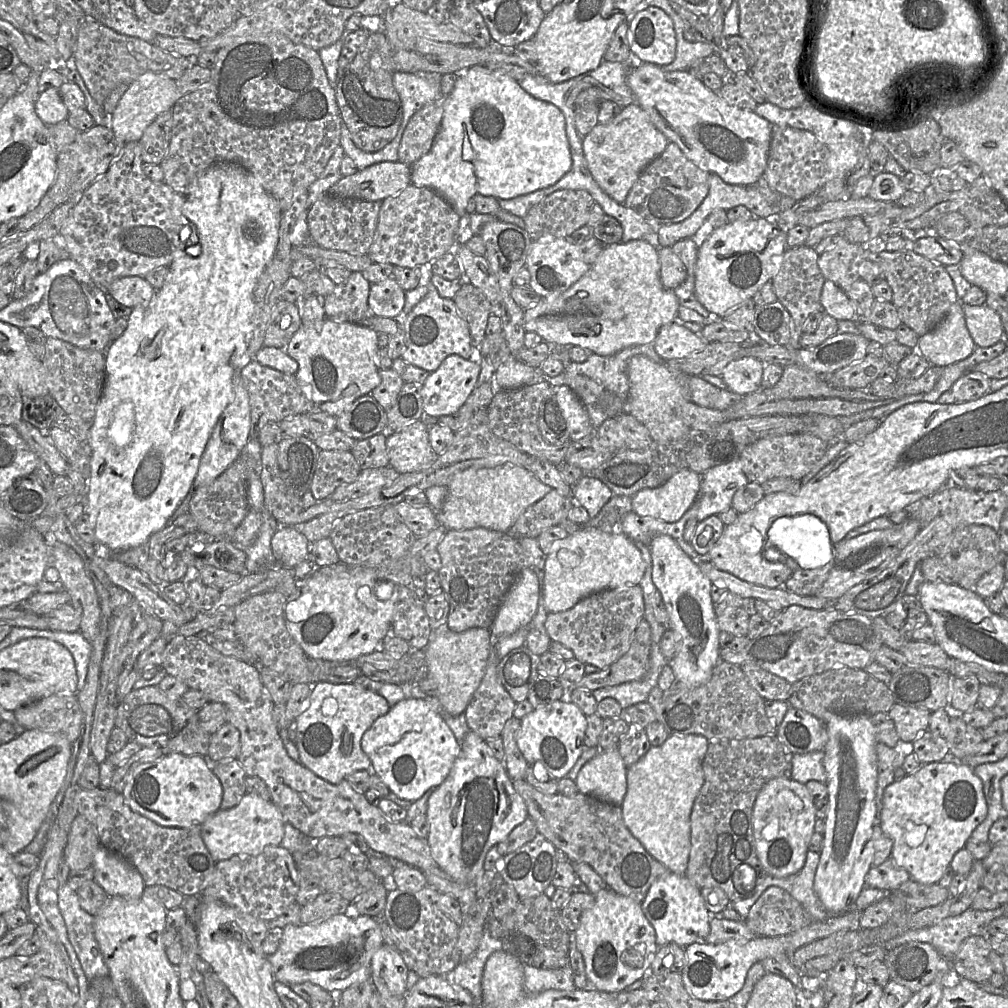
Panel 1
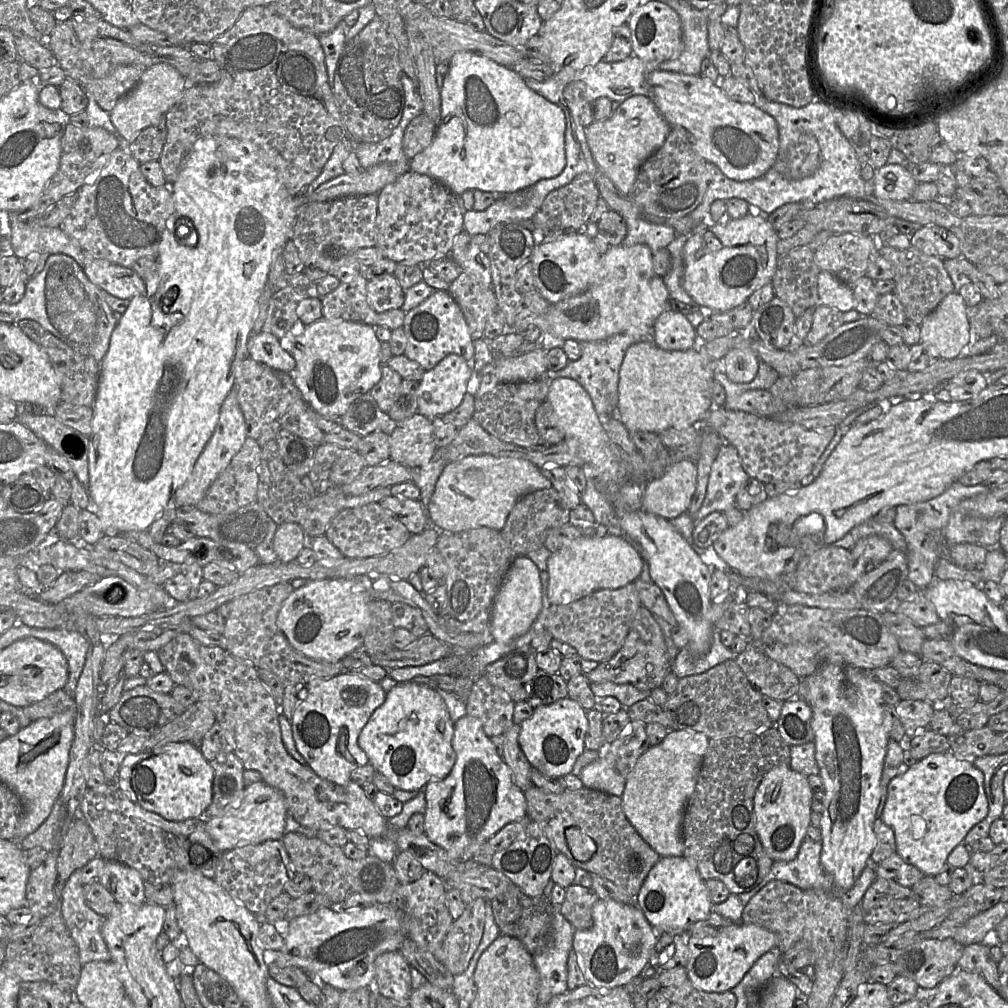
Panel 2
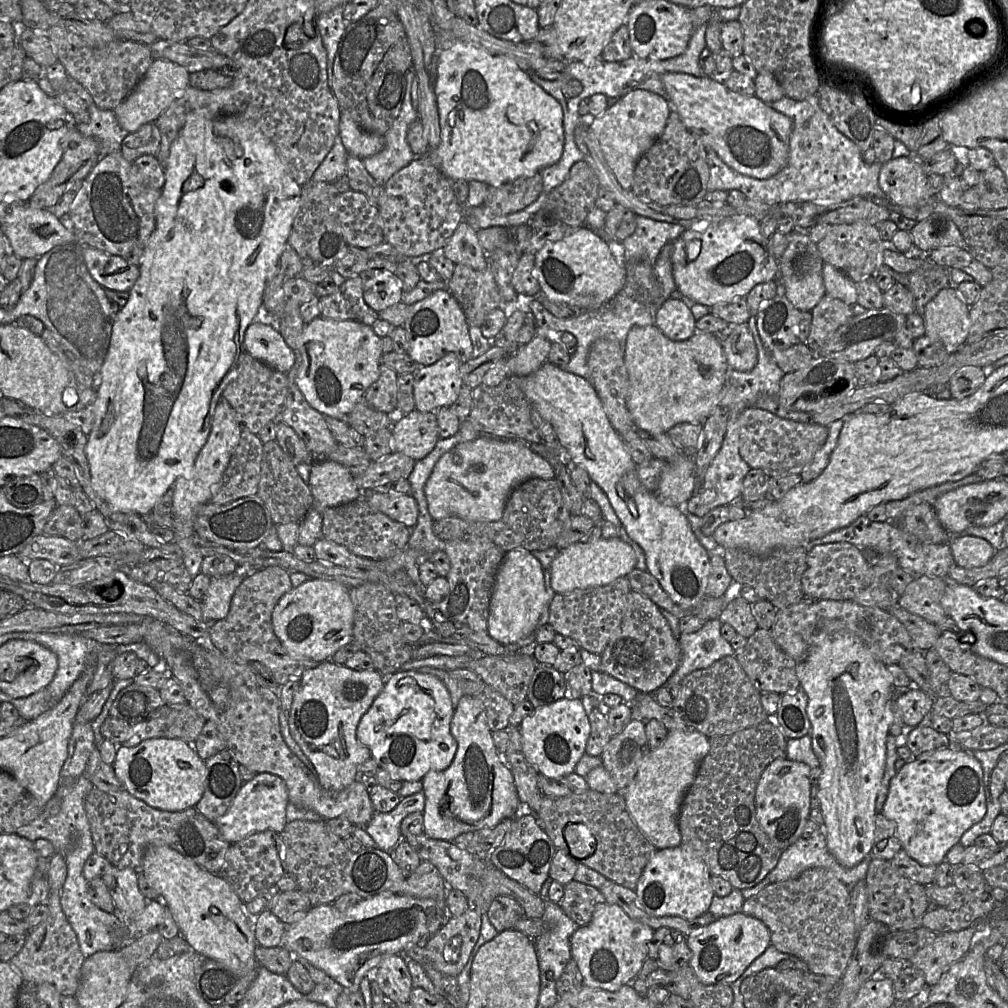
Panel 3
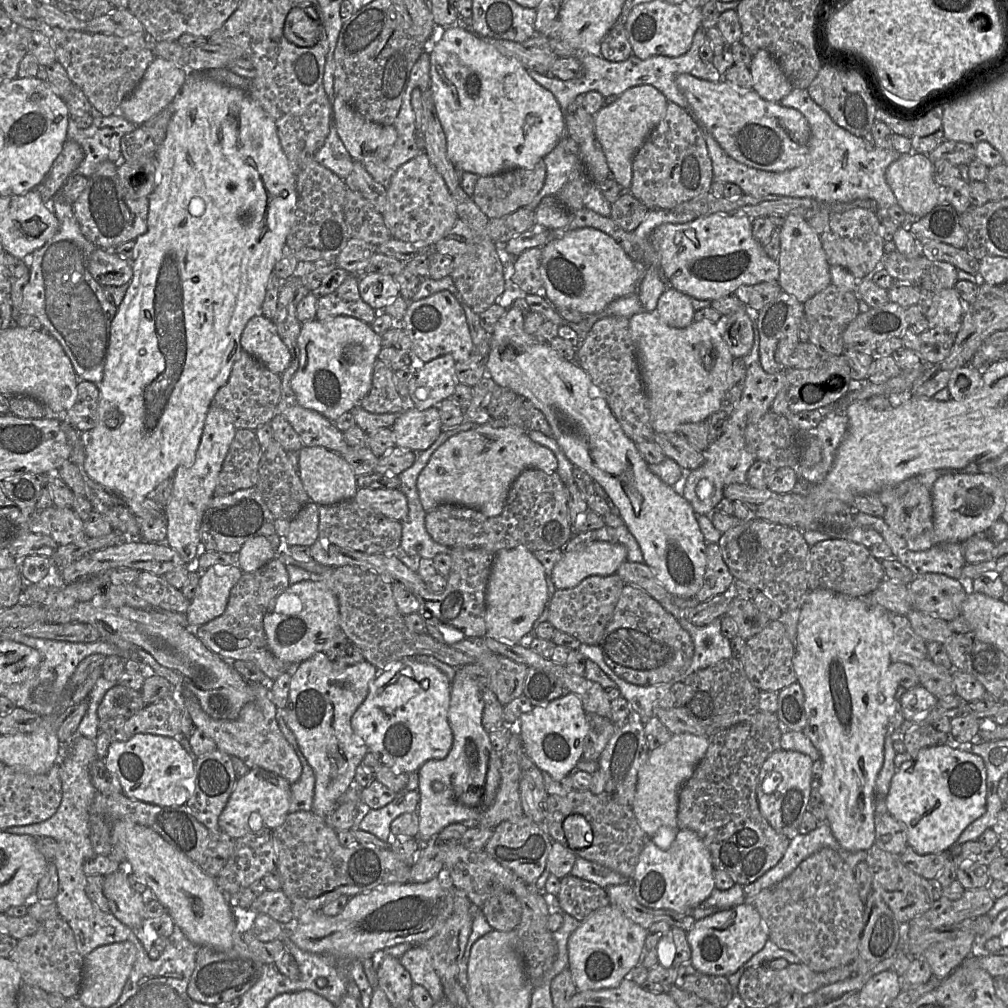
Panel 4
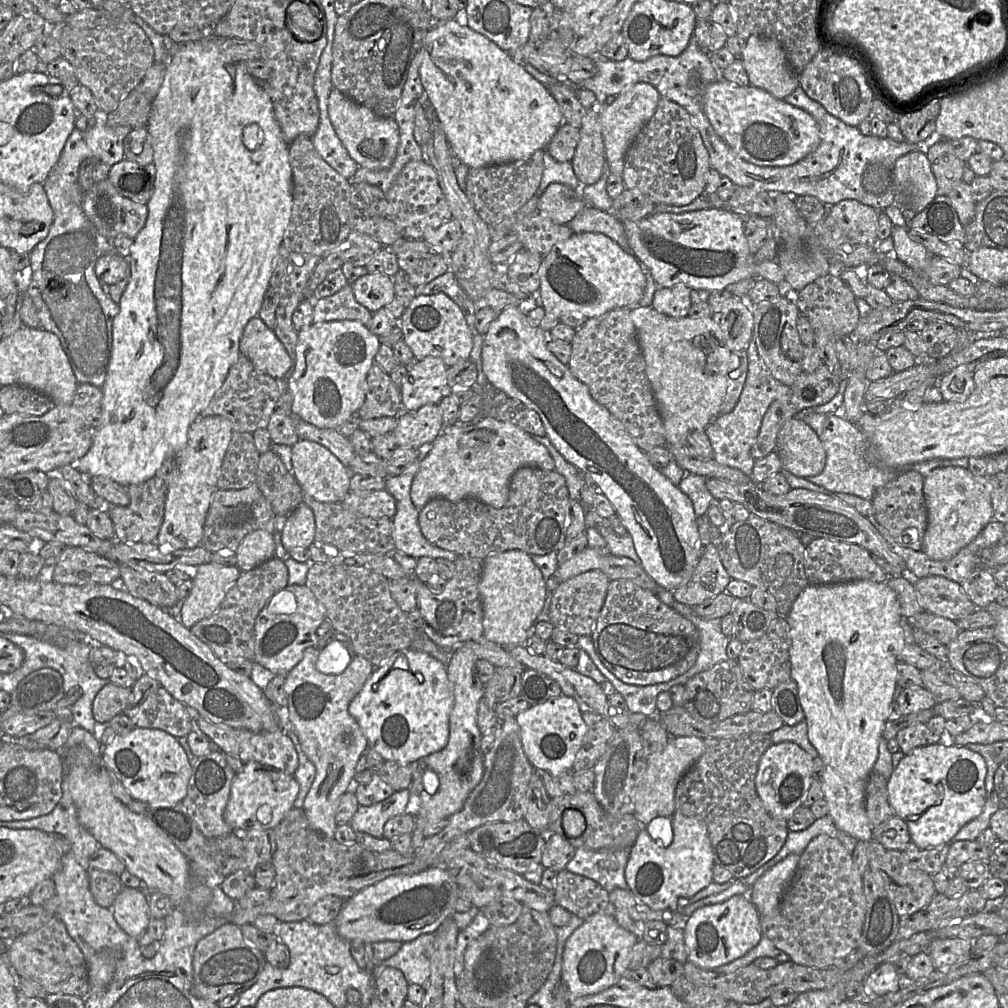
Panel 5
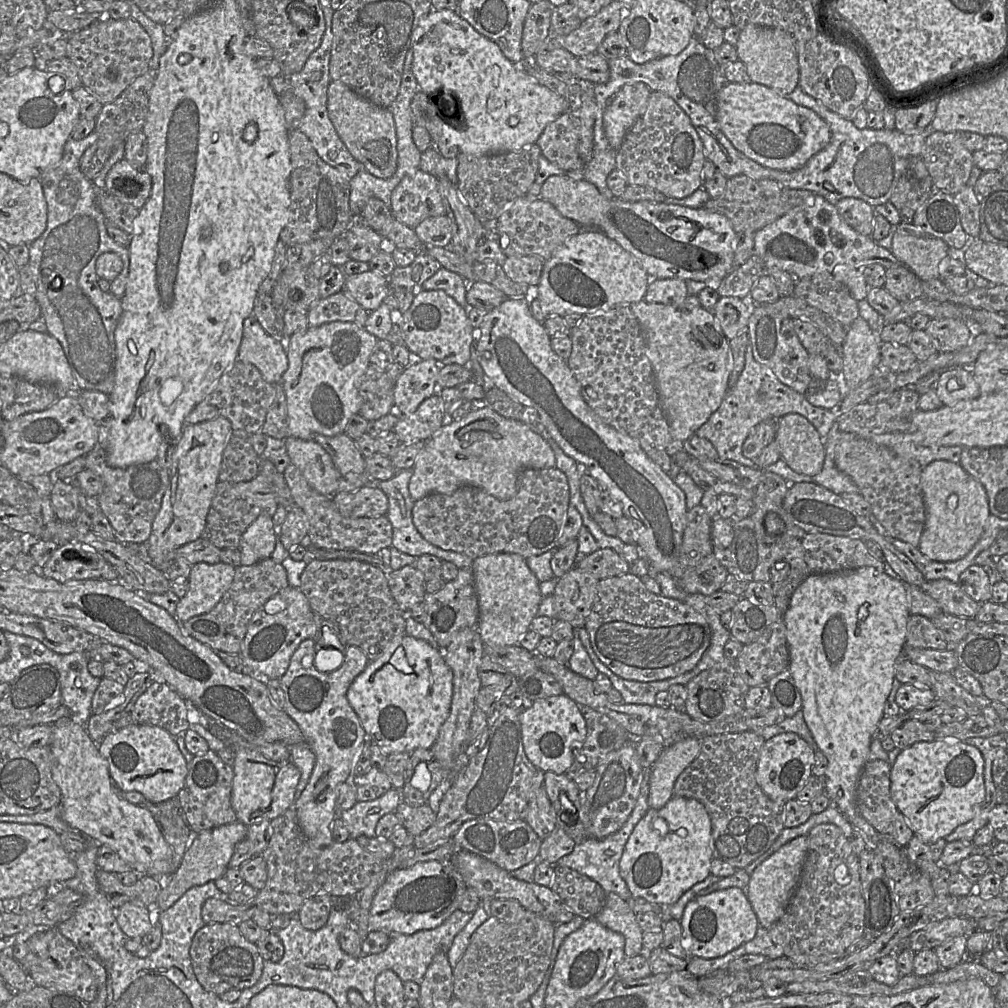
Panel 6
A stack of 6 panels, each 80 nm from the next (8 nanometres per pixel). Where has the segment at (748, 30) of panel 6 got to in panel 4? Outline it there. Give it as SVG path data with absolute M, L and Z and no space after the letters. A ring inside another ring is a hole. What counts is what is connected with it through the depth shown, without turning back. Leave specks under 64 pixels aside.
M766 50L752 55L749 71L752 89L764 100L779 102L793 90L776 60Z

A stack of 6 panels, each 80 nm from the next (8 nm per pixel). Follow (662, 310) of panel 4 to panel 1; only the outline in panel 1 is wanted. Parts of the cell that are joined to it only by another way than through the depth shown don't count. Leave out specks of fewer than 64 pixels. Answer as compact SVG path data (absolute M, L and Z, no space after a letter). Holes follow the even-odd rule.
M678 319L662 326L653 342L655 352L664 363L677 363L690 355L702 351L707 341L695 334Z

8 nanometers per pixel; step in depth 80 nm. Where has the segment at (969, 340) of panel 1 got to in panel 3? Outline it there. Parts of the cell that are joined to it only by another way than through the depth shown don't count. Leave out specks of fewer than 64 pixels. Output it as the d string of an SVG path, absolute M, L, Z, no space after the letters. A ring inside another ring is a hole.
M945 288L930 300L923 313L925 335L941 342L950 353L966 343L969 306L956 288Z

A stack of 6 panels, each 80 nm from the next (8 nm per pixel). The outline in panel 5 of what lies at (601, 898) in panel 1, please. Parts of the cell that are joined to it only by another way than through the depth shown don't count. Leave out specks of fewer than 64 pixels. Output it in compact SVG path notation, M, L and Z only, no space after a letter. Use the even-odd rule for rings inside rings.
M607 911L585 919L569 936L563 951L561 981L572 998L593 995L616 984L629 968L636 941L636 935L621 927Z

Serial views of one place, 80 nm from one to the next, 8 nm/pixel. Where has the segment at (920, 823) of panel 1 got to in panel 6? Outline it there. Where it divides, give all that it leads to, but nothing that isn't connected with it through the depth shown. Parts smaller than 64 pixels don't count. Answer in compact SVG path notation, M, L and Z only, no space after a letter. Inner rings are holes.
M956 738L935 739L929 742L916 742L901 750L890 771L891 799L902 813L914 835L923 842L934 843L951 834L958 826L970 821L985 800L984 783L985 761L975 747Z

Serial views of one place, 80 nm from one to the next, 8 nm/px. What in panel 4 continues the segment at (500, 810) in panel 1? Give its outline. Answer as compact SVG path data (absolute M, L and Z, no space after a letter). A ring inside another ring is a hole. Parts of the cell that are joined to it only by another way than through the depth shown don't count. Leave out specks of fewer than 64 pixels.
M457 669L450 682L450 693L448 722L453 734L452 747L444 759L430 759L417 770L420 802L416 811L419 816L416 838L421 844L436 839L438 833L452 823L462 823L468 828L477 826L500 782L502 752L492 749L489 734L482 725L484 701L481 688L462 669ZM436 781L442 783L440 791L432 788Z

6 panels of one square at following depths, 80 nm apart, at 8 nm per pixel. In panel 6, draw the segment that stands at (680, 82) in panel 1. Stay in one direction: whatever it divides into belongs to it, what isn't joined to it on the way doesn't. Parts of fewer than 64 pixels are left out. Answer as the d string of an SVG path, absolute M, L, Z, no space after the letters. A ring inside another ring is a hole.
M754 82L726 83L717 94L716 118L723 134L748 158L767 168L793 171L830 141L828 124L814 111Z

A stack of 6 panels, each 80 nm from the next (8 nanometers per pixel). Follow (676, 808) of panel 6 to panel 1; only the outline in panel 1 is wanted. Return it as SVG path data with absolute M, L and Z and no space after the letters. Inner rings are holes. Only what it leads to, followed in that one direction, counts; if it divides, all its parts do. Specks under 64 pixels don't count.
M673 872L665 874L651 885L645 899L641 902L641 907L655 929L659 947L676 943L686 948L692 943L706 942L711 929L711 918L715 916L707 909L701 889L685 875Z

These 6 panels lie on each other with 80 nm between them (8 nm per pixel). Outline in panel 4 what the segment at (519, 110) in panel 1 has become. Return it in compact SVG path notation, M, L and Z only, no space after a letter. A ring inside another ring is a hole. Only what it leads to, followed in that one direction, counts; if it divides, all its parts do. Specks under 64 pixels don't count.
M454 25L439 30L440 33L428 48L431 79L430 91L440 123L446 135L449 160L455 165L456 169L464 172L473 172L479 176L493 175L514 168L534 167L565 137L566 127L563 112L555 96L533 80L528 70L517 59L502 54L492 44L473 33L470 29Z

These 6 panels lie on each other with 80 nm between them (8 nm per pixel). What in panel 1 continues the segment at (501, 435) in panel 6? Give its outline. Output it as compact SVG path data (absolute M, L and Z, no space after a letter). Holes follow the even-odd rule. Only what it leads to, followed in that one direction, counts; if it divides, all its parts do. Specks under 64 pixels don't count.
M505 464L495 468L468 468L455 474L447 489L442 509L437 513L438 523L446 531L485 528L506 533L528 507L541 500L552 490L529 470L513 464Z

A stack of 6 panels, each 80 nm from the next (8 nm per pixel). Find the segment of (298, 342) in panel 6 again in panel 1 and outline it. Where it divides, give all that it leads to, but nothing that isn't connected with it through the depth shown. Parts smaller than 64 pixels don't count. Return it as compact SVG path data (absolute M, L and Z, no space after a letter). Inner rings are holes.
M324 318L303 323L291 338L287 354L298 363L295 377L307 398L317 410L336 416L380 384L378 349L372 327Z

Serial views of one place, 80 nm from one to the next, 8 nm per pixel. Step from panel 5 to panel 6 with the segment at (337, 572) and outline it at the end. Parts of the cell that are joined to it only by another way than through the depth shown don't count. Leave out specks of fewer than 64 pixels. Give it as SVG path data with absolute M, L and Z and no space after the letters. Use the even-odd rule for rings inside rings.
M313 558L308 562L300 579L298 588L307 597L313 612L319 613L323 619L332 622L346 643L359 647L370 662L382 655L394 637L406 634L406 614L392 596L387 576L380 567L359 560Z

